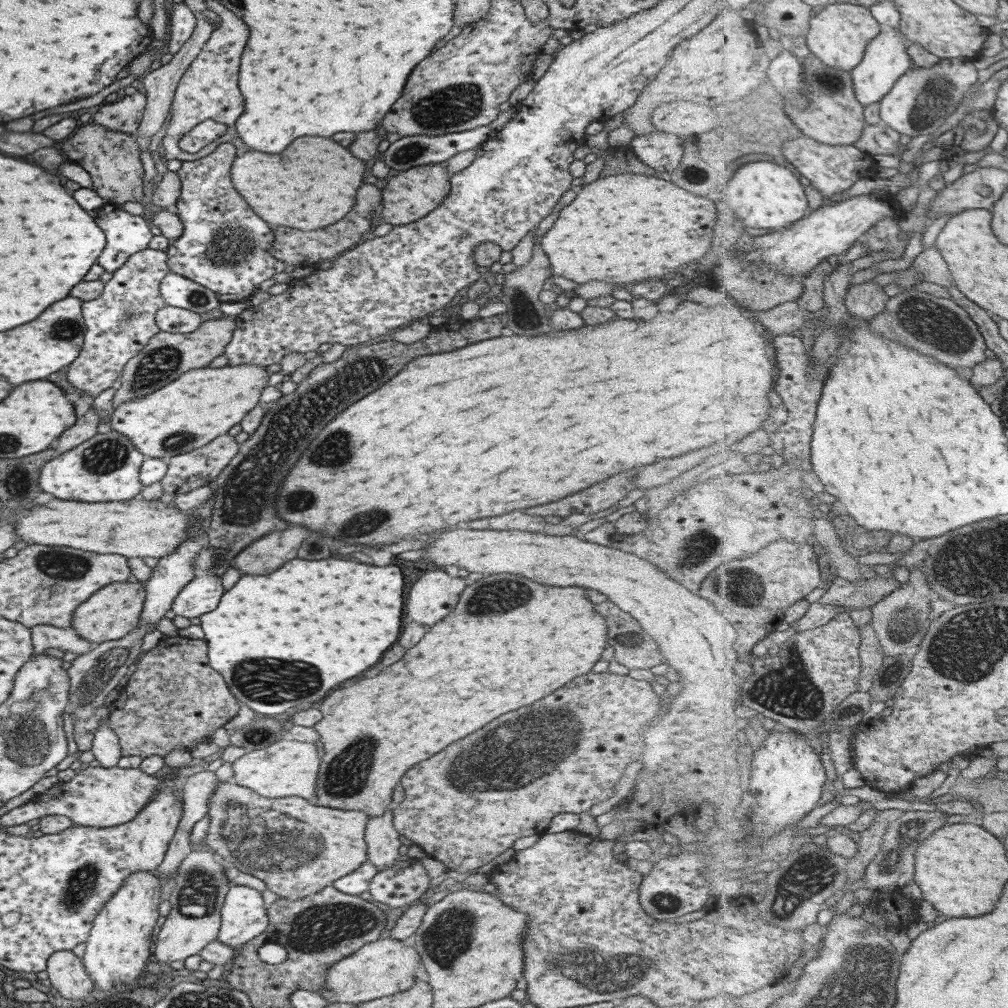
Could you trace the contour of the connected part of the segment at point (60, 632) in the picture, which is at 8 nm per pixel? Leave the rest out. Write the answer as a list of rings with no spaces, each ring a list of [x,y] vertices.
[[[47,624],[31,626],[30,640],[33,646],[32,656],[39,656],[47,648],[58,648],[65,652],[77,655],[86,653],[91,643],[77,635],[71,626],[66,629]]]

